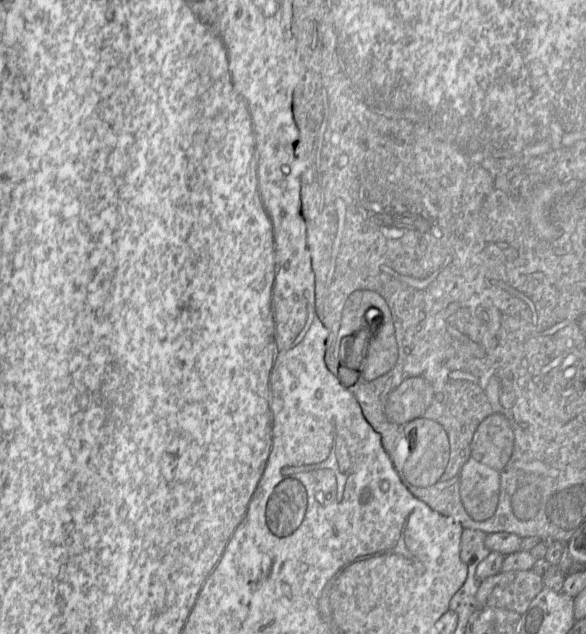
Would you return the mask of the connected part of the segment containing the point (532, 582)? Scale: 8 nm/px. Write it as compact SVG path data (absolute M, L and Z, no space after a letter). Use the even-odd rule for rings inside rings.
M533 569L500 572L480 582L478 610L504 608L522 615L543 587L543 577Z

